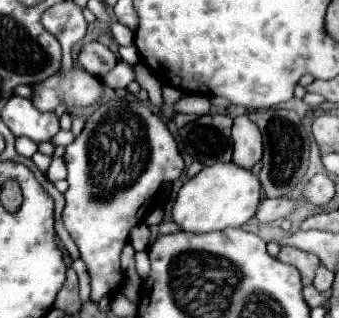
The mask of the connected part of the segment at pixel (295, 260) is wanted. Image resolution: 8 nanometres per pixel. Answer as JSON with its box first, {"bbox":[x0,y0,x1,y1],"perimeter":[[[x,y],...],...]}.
{"bbox":[279,248,321,286],"perimeter":[[[281,248],[279,252],[279,260],[283,264],[291,264],[295,266],[299,272],[301,272],[301,280],[303,280],[303,286],[311,286],[313,284],[313,278],[315,278],[315,270],[319,268],[321,260],[311,254],[311,252],[303,252],[303,250],[297,250],[297,248]]]}

